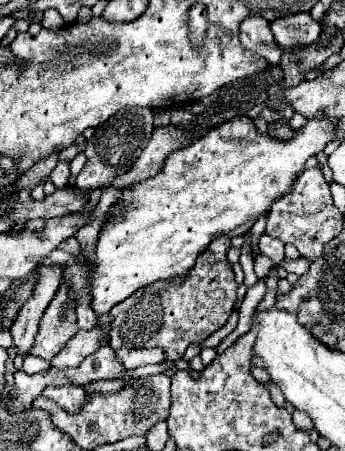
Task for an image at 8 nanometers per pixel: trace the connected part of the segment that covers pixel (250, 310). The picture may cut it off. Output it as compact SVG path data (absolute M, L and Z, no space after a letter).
M258 281L254 286L248 289L242 305L239 309L239 319L237 327L216 347L216 353L224 353L228 345L232 345L238 337L244 335L250 330L251 319L258 306L258 303L264 298L267 293L266 284L263 281Z

